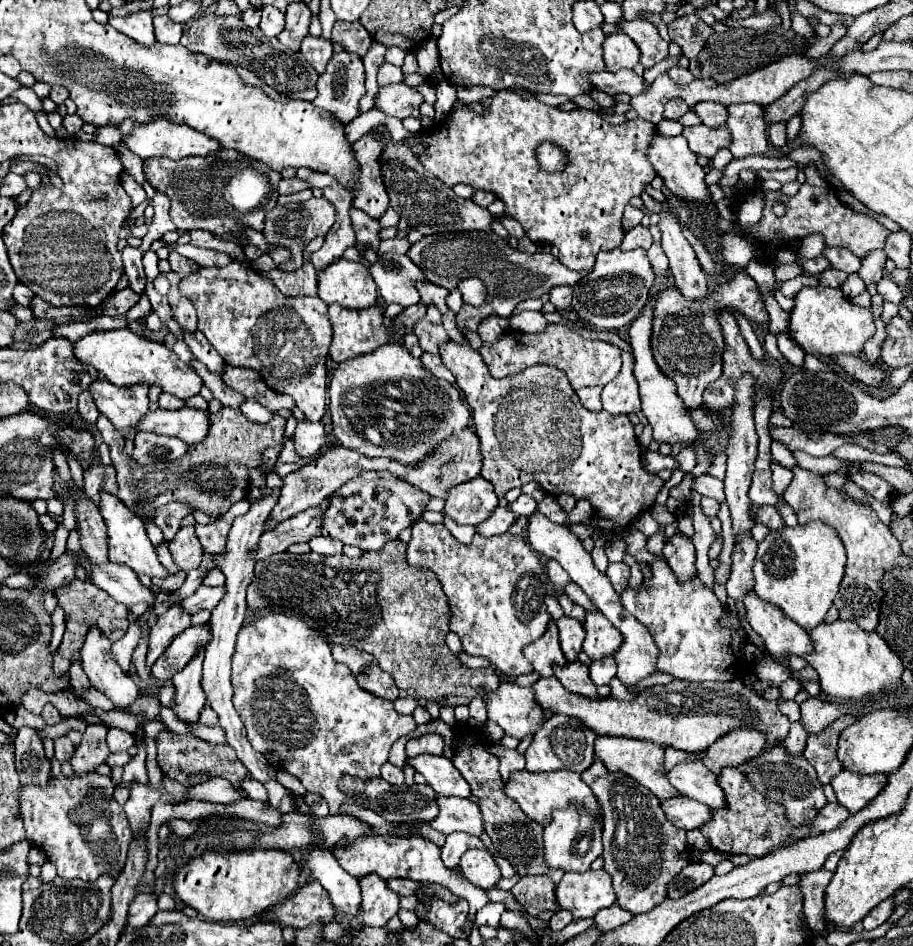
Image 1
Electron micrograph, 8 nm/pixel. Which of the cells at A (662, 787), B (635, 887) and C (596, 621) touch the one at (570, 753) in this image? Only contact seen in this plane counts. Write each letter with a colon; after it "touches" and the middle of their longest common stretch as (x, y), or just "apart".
A: touches (593, 745)
B: touches (589, 765)
C: apart

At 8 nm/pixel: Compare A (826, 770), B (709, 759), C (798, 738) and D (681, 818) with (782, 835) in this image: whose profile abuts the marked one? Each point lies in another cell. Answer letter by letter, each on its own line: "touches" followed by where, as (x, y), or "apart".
A: apart
B: touches (726, 768)
C: apart
D: touches (707, 821)

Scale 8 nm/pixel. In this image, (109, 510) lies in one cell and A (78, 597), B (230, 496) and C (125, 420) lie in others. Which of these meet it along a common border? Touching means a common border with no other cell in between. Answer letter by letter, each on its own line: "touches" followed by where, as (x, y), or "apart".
A: apart
B: touches (129, 507)
C: apart

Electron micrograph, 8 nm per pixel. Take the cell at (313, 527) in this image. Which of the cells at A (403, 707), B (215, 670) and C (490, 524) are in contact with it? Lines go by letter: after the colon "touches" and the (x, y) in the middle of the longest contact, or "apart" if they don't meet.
A: apart
B: touches (257, 545)
C: apart

